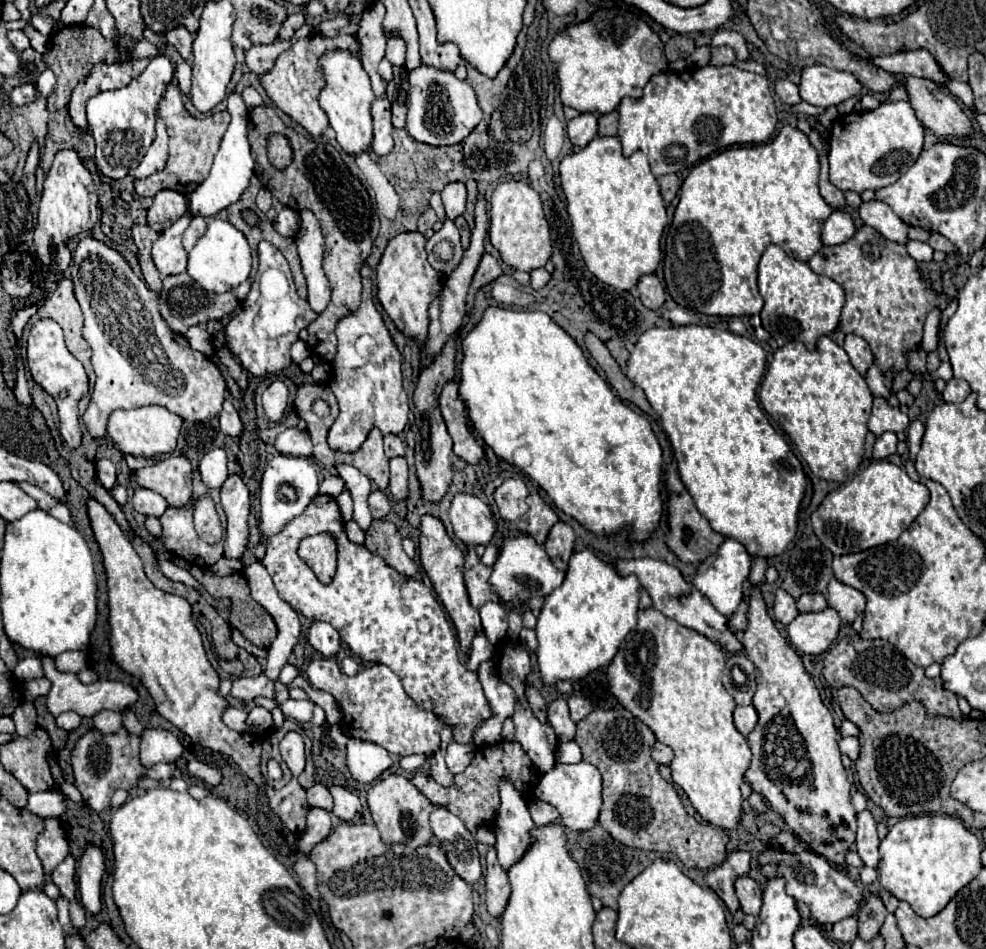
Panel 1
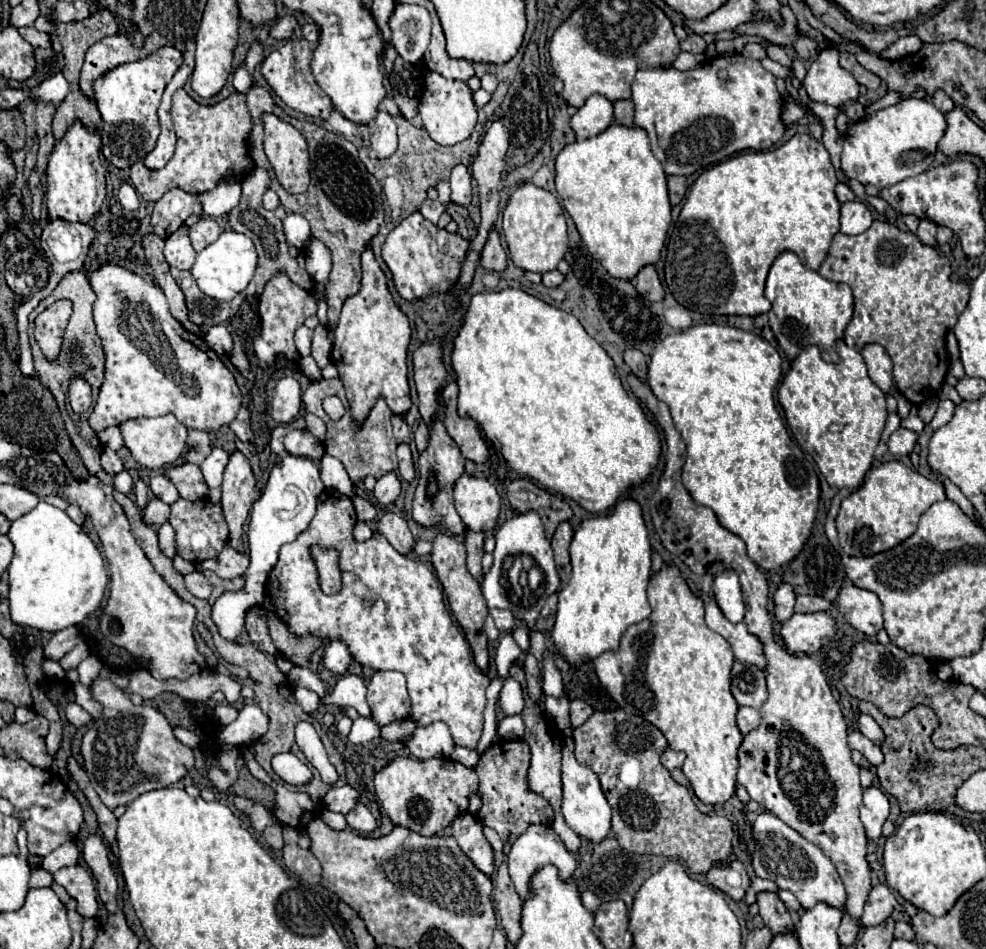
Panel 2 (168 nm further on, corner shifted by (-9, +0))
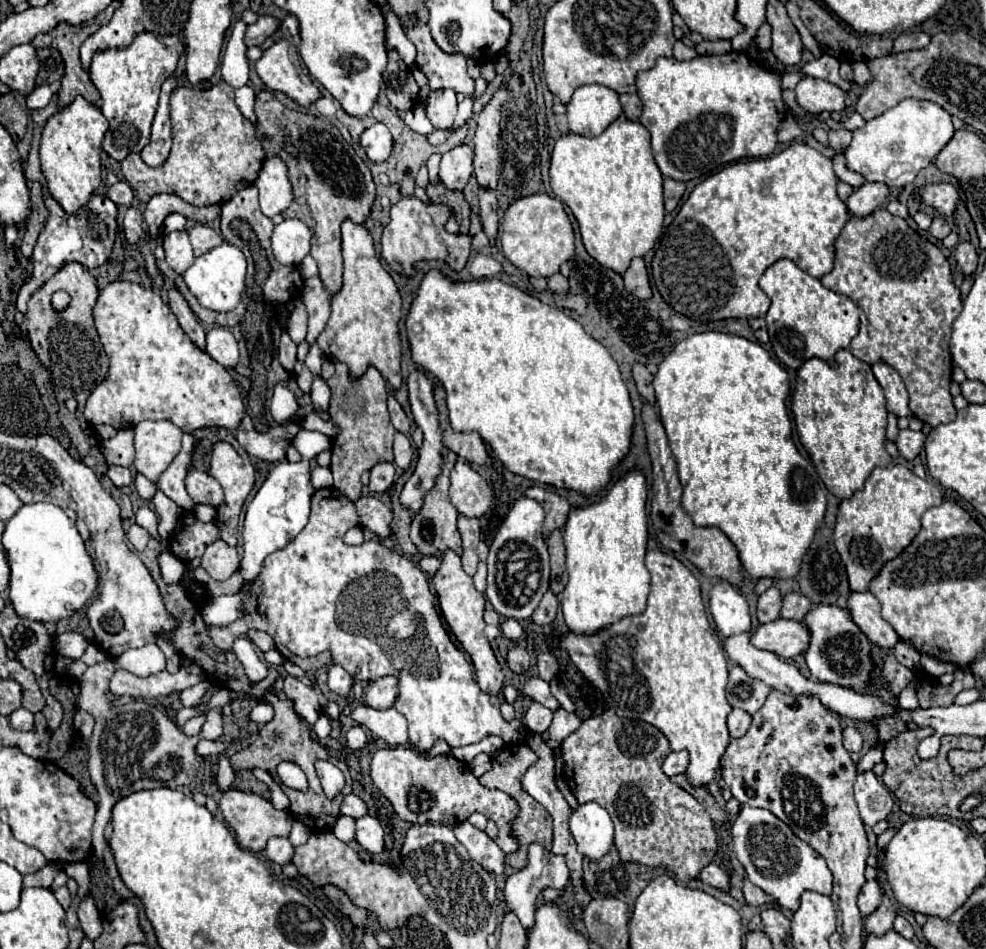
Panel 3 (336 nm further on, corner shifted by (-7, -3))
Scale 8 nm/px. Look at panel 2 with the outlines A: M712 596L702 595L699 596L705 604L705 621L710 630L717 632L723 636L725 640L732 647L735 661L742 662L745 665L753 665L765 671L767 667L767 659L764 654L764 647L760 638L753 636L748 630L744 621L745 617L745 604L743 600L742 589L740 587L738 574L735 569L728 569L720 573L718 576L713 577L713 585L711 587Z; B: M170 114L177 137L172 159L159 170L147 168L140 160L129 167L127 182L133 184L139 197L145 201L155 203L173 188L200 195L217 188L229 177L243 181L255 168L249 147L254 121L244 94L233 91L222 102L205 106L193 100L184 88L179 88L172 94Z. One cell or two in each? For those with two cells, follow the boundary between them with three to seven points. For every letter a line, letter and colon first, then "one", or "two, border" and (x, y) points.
A: two, border (712, 595), (725, 617), (733, 622), (742, 621)
B: one

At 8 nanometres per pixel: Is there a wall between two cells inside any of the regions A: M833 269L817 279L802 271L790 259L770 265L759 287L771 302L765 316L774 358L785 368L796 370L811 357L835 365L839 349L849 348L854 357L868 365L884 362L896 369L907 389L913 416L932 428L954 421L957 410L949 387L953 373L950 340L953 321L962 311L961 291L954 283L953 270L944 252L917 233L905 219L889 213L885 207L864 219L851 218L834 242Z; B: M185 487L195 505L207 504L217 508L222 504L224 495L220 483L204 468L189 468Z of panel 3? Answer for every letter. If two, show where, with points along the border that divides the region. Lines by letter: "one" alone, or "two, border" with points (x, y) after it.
A: two, border (820, 279), (828, 288), (845, 294), (859, 311), (858, 329), (851, 339), (849, 347)
B: one

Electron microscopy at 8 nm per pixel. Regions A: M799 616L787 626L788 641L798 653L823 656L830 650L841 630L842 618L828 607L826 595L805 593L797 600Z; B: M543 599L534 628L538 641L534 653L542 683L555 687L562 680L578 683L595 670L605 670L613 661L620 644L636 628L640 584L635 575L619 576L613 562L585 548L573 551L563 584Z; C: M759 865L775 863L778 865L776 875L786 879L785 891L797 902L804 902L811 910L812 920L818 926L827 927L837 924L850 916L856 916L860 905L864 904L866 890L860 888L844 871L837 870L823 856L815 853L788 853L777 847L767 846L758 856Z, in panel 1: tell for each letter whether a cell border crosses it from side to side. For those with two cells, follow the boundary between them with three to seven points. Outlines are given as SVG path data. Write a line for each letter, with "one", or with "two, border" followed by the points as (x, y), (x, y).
A: two, border (828, 607), (820, 611), (800, 613)
B: one
C: one

